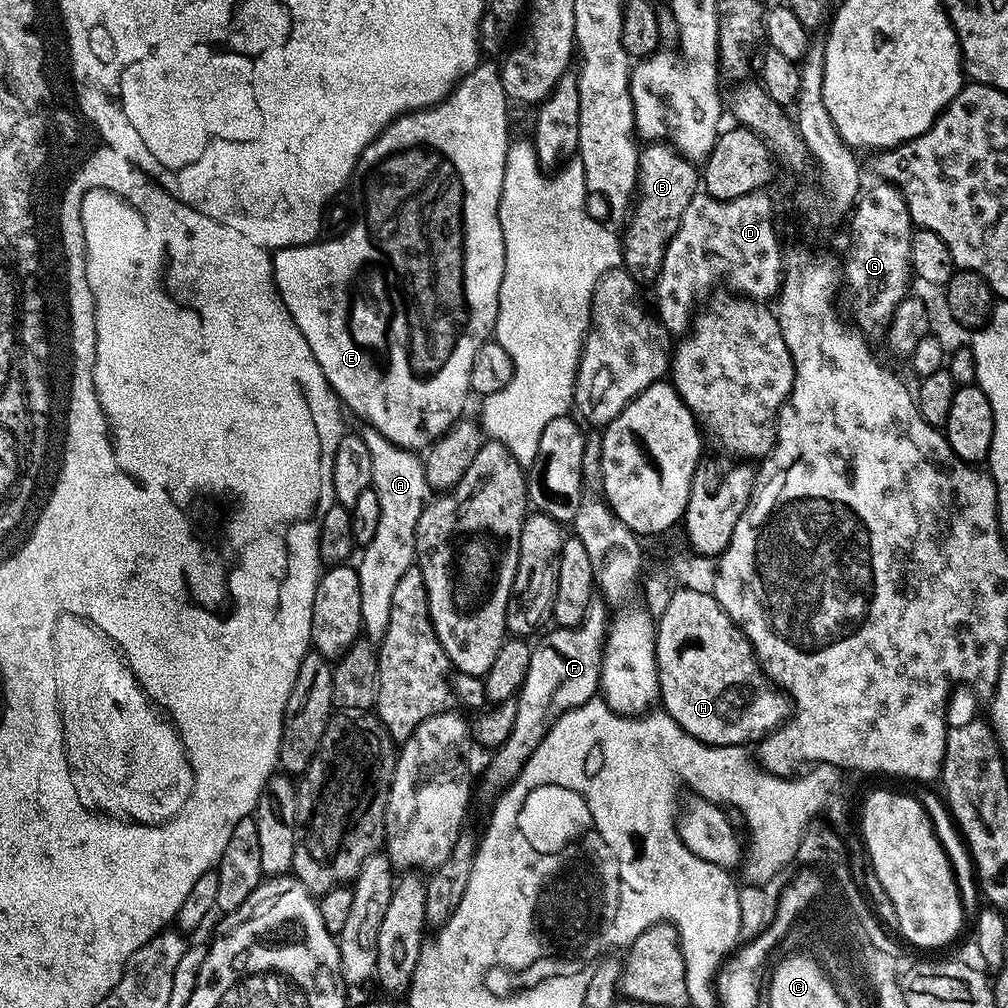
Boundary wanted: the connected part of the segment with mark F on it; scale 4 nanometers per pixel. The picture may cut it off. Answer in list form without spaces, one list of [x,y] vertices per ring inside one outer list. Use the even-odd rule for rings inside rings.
[[[594,602],[586,610],[586,618],[579,628],[553,627],[553,632],[540,645],[537,643],[533,647],[530,670],[526,670],[524,684],[515,701],[514,726],[506,742],[491,753],[492,758],[484,772],[480,788],[484,797],[495,799],[520,776],[525,762],[533,756],[542,738],[554,726],[554,722],[562,718],[562,714],[582,706],[597,695],[600,687],[600,653],[609,620],[605,605]]]

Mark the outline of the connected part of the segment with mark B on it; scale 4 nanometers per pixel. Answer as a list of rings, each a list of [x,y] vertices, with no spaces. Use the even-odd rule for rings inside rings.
[[[648,142],[640,148],[634,207],[630,212],[632,221],[622,232],[622,267],[641,285],[655,281],[666,246],[670,246],[682,222],[682,214],[686,214],[686,206],[690,206],[697,192],[698,168],[693,161],[663,142]]]

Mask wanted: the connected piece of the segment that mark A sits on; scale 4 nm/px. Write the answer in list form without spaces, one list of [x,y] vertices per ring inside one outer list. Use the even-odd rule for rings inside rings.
[[[365,427],[362,435],[370,449],[371,487],[378,494],[382,518],[378,518],[374,542],[370,542],[359,553],[360,564],[356,573],[362,594],[362,632],[367,639],[378,642],[386,634],[386,626],[390,626],[390,602],[394,589],[398,587],[402,574],[414,566],[418,518],[429,499],[430,489],[426,482],[423,459],[417,453],[394,446],[394,442],[370,427]]]

